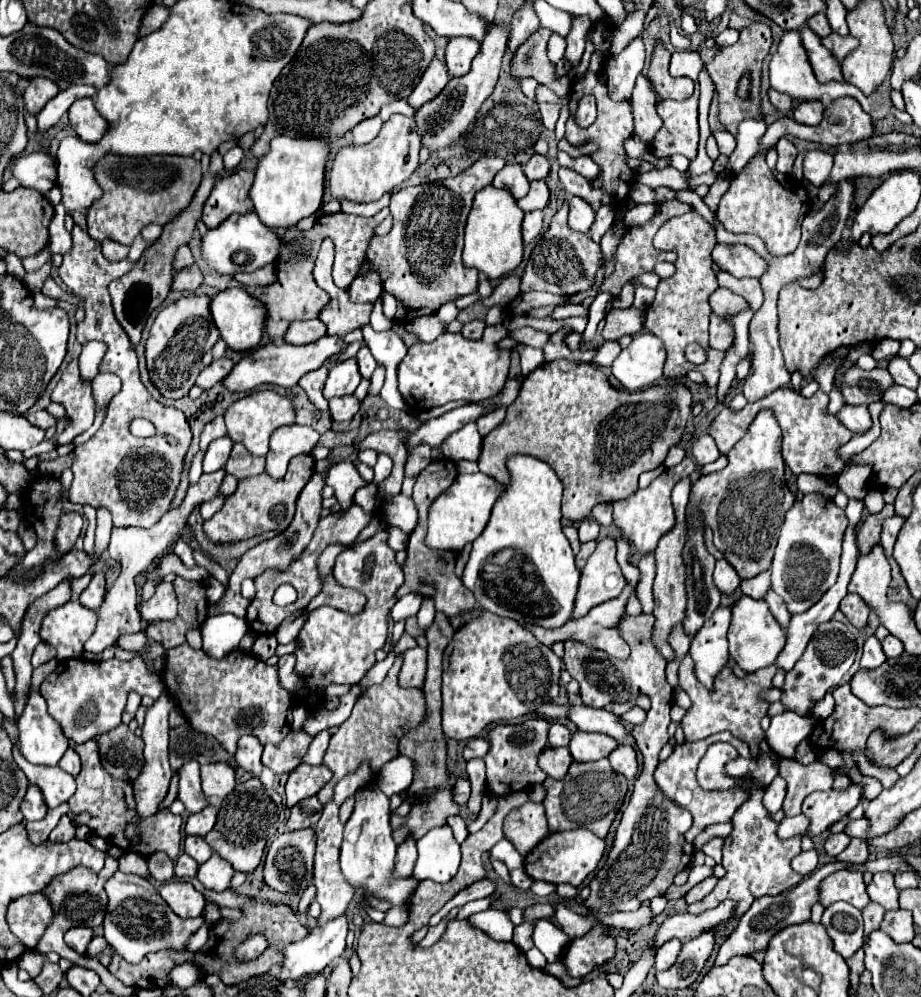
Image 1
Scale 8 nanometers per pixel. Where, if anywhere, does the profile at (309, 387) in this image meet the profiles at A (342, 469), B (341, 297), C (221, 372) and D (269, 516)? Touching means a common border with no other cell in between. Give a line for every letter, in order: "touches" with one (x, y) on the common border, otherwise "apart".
A: apart
B: apart
C: apart
D: apart

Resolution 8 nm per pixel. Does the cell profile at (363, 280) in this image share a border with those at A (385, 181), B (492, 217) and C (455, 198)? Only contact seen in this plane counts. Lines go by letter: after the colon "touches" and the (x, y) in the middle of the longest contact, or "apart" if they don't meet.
A: apart
B: apart
C: touches (378, 274)

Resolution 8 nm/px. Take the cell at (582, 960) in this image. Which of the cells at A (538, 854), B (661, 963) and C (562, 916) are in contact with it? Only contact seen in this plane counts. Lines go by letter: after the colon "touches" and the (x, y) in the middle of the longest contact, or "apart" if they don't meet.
A: apart
B: apart
C: touches (584, 934)

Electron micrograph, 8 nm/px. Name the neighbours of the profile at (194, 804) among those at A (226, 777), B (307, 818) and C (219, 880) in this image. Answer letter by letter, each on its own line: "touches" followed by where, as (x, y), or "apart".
A: touches (200, 784)
B: apart
C: apart

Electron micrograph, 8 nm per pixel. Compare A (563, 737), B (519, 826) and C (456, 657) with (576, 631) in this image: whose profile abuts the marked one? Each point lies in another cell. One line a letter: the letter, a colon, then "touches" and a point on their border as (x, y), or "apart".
A: apart
B: apart
C: touches (535, 636)

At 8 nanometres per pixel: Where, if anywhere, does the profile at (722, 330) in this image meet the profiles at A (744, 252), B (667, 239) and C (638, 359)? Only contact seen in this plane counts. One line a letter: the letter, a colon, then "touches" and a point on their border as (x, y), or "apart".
A: apart
B: touches (708, 336)
C: apart

